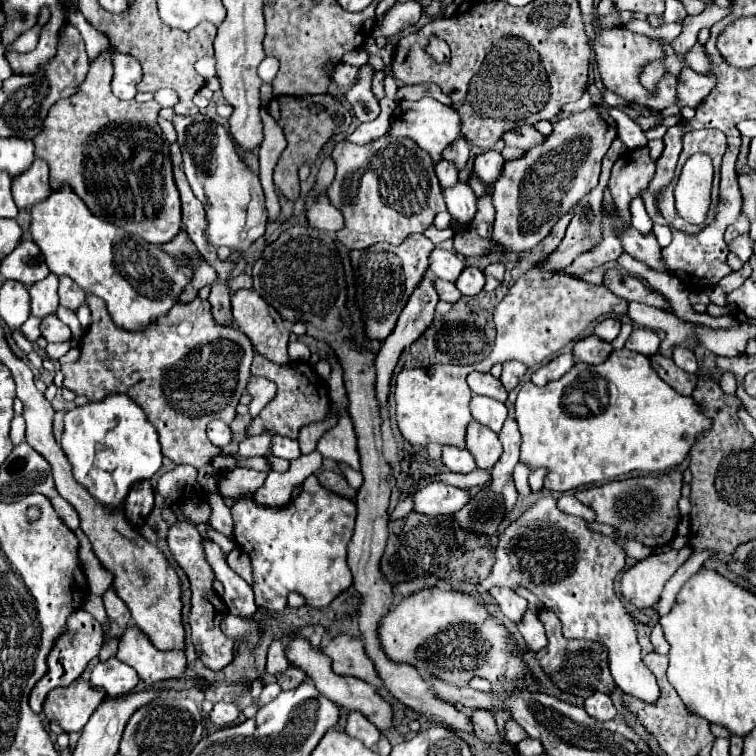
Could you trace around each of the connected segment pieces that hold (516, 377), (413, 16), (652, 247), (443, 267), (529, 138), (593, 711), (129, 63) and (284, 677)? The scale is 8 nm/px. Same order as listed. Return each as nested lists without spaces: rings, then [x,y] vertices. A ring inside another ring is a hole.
[[[506,361],[502,365],[502,375],[500,375],[500,381],[502,381],[504,389],[512,391],[520,383],[524,373],[526,373],[526,365],[524,363],[520,363],[520,361]]]
[[[408,1],[408,3],[396,3],[384,17],[382,23],[378,23],[372,31],[374,39],[378,37],[394,37],[396,33],[404,31],[406,27],[414,25],[422,15],[422,5],[418,1]]]
[[[624,229],[622,231],[622,243],[624,243],[624,251],[630,253],[634,259],[648,263],[650,269],[654,269],[654,271],[670,273],[668,267],[662,263],[660,245],[656,243],[654,233],[640,235],[636,229]]]
[[[434,249],[430,253],[430,271],[440,279],[456,281],[460,277],[460,273],[464,271],[464,267],[466,267],[464,259],[452,251]]]
[[[526,123],[526,125],[522,125],[522,127],[514,127],[514,129],[506,131],[506,133],[502,135],[502,141],[504,141],[506,145],[510,145],[510,147],[520,147],[520,149],[528,151],[534,143],[542,143],[542,135],[540,135],[534,127],[530,127],[530,125]]]
[[[596,691],[594,695],[590,695],[584,703],[584,709],[590,717],[594,719],[602,719],[602,721],[610,721],[616,717],[616,707],[612,705],[610,697],[606,693]]]
[[[118,51],[112,53],[112,65],[114,65],[114,79],[112,79],[112,91],[118,99],[134,99],[136,85],[142,79],[140,63],[130,57],[122,55]]]
[[[290,663],[290,667],[276,677],[276,681],[280,683],[282,689],[296,689],[304,681],[304,677],[306,677],[306,673]]]

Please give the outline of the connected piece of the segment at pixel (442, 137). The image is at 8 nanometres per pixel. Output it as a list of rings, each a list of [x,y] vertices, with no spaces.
[[[424,97],[420,101],[400,101],[390,117],[388,135],[414,139],[414,143],[418,143],[418,147],[422,147],[434,159],[434,163],[442,161],[442,151],[446,147],[450,147],[456,139],[464,137],[460,129],[460,115],[452,107],[446,107],[432,97]]]

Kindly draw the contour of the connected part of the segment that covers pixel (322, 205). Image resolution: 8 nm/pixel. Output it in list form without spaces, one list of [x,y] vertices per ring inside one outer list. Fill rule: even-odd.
[[[326,193],[318,195],[316,203],[306,209],[306,219],[308,219],[310,227],[330,231],[330,233],[336,233],[336,231],[340,231],[344,227],[342,213],[330,203]]]

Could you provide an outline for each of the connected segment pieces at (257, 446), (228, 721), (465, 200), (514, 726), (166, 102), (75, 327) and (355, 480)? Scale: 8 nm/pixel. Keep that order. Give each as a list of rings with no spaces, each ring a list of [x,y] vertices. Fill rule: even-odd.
[[[262,433],[256,437],[248,437],[238,445],[238,453],[244,457],[264,457],[264,455],[272,455],[270,449],[270,441],[272,441],[272,433]]]
[[[220,701],[214,705],[212,713],[210,713],[210,721],[216,725],[216,727],[228,727],[232,725],[236,719],[238,719],[240,711],[236,709],[234,703],[226,703],[226,701]]]
[[[456,183],[454,187],[444,191],[444,199],[448,205],[448,213],[456,221],[460,229],[464,229],[476,213],[476,195],[468,183]]]
[[[512,719],[506,721],[506,729],[504,729],[504,739],[510,745],[518,745],[522,739],[526,739],[526,731],[522,731],[522,727],[518,727],[518,723],[514,723]]]
[[[158,89],[154,93],[154,99],[162,105],[162,107],[174,107],[178,103],[178,95],[172,89]]]
[[[59,305],[56,311],[57,317],[67,324],[71,331],[72,331],[72,340],[80,340],[83,332],[82,332],[82,326],[76,316],[76,313]]]
[[[342,464],[343,475],[348,484],[356,491],[360,489],[363,483],[363,475],[360,471],[355,471],[347,465]]]

